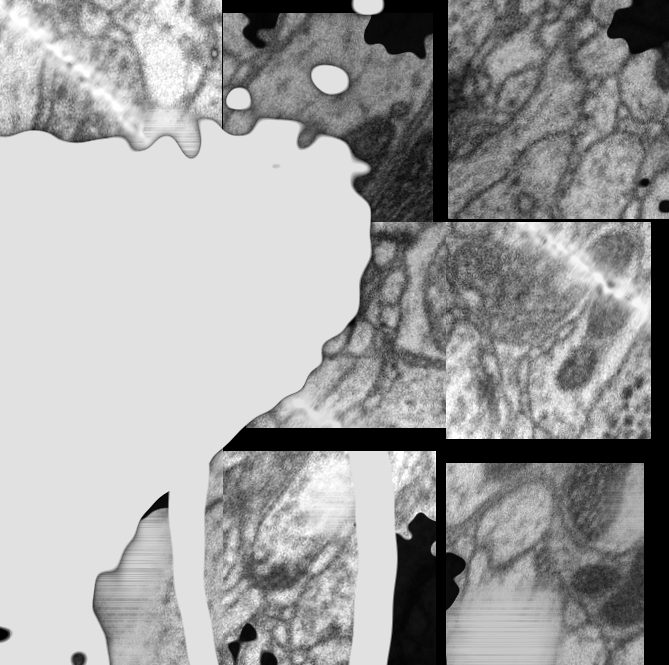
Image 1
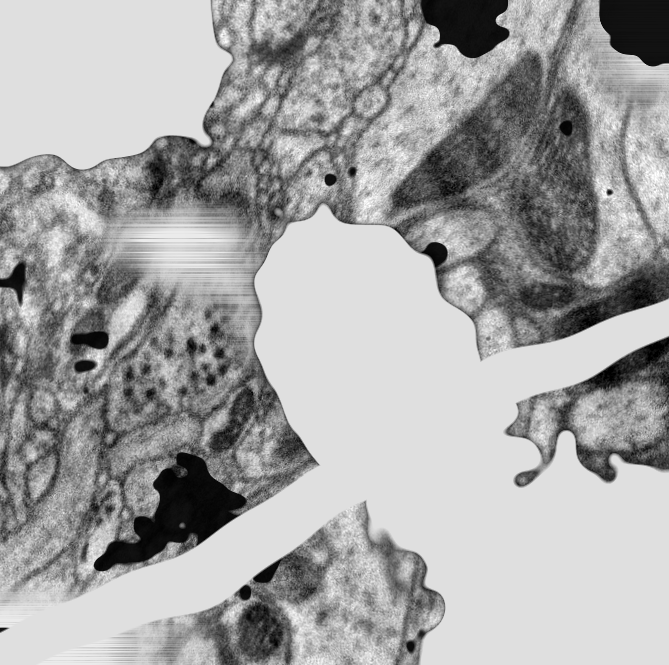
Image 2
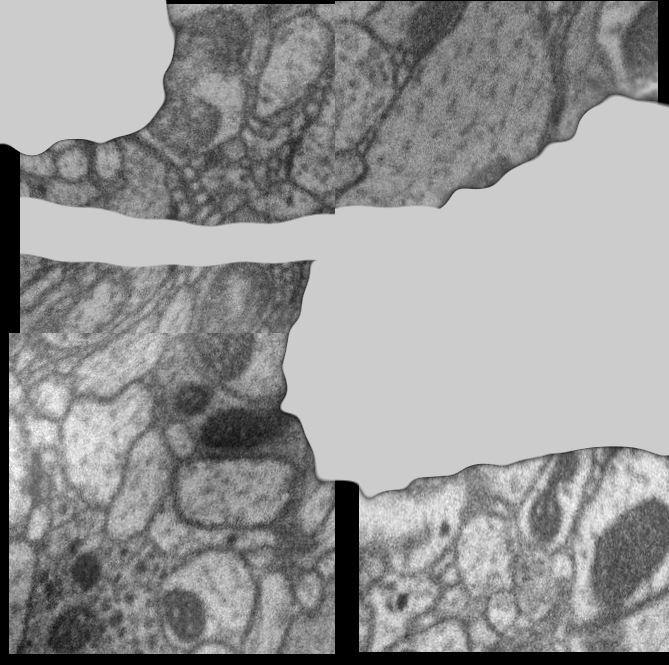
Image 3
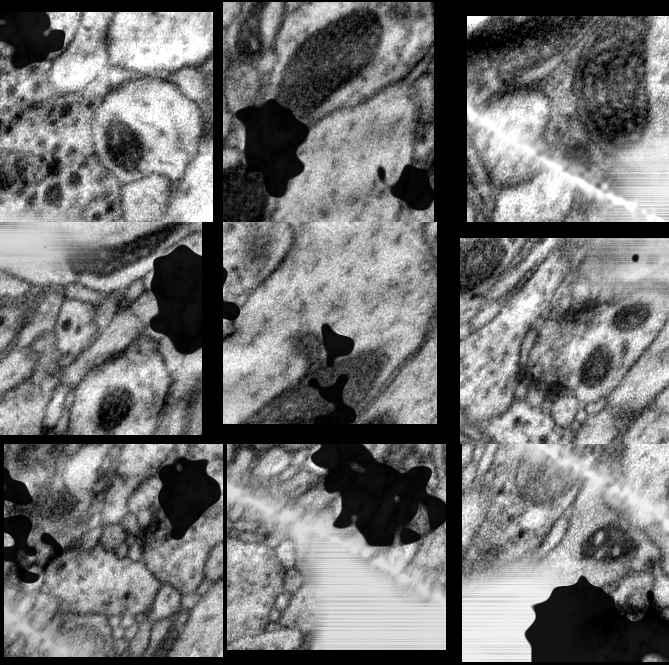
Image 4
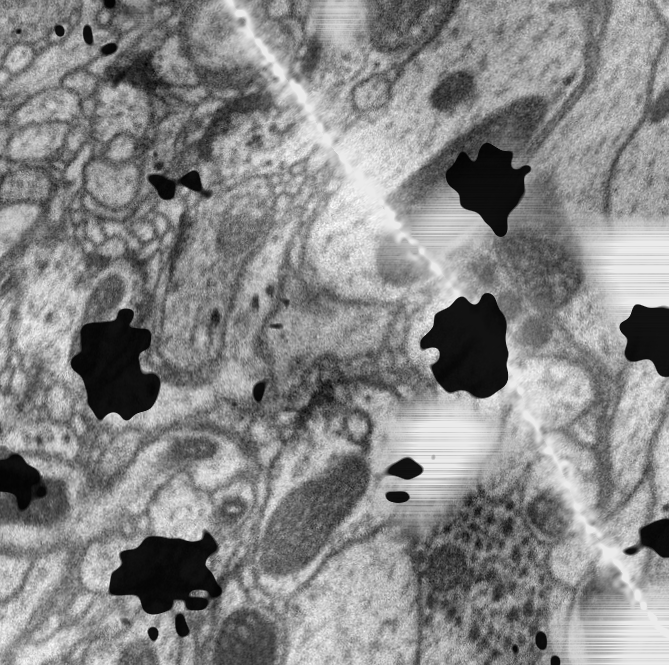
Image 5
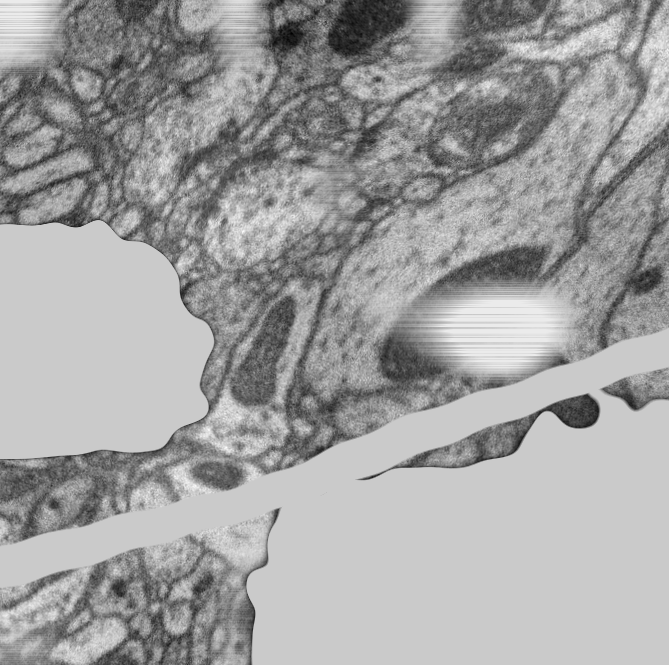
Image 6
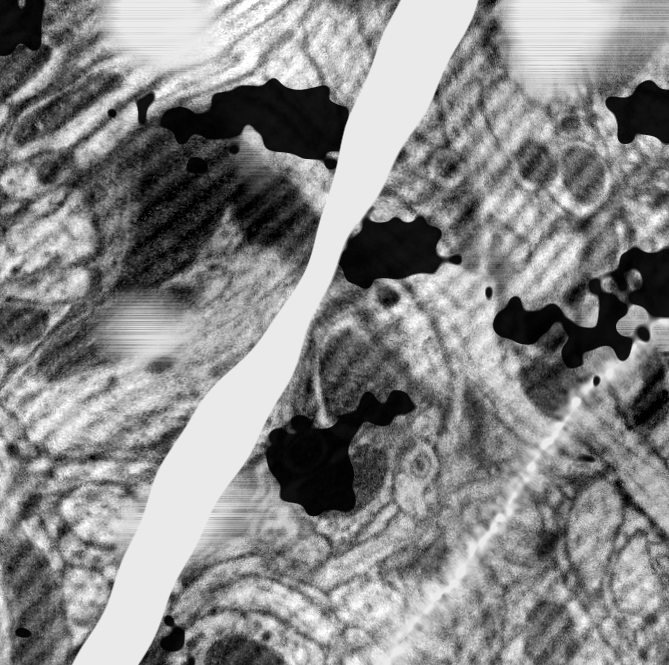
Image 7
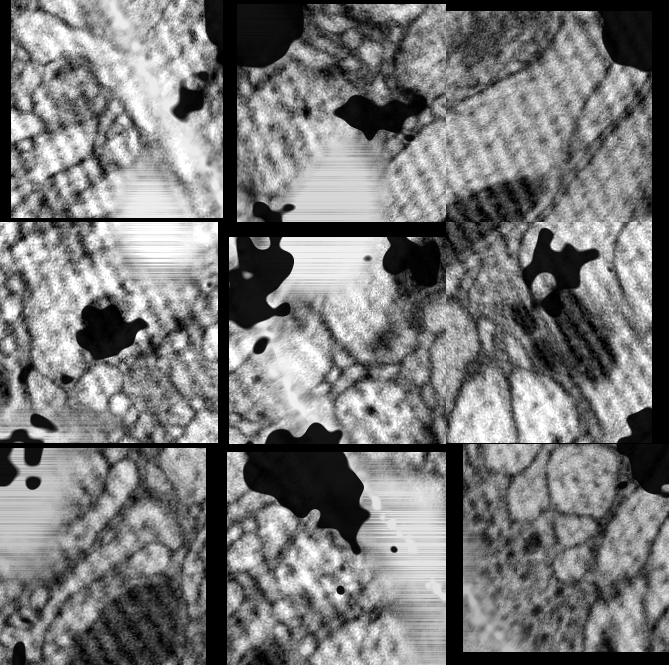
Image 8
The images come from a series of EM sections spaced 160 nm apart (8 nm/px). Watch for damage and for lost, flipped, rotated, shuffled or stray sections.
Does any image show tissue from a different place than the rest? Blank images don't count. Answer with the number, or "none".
7

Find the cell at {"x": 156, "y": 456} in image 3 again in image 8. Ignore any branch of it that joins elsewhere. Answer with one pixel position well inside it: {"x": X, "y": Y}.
{"x": 528, "y": 496}

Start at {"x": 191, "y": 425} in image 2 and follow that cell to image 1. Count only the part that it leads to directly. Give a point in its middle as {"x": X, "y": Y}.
{"x": 602, "y": 57}

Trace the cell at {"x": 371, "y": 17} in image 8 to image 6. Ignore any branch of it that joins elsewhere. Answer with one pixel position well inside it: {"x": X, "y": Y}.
{"x": 383, "y": 84}

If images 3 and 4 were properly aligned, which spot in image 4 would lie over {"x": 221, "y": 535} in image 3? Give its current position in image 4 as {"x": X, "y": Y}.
{"x": 173, "y": 75}

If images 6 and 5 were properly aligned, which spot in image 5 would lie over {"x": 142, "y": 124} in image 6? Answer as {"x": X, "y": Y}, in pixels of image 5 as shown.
{"x": 89, "y": 85}

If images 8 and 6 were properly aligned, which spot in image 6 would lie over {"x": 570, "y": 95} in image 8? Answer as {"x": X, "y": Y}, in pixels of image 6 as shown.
{"x": 555, "y": 183}

